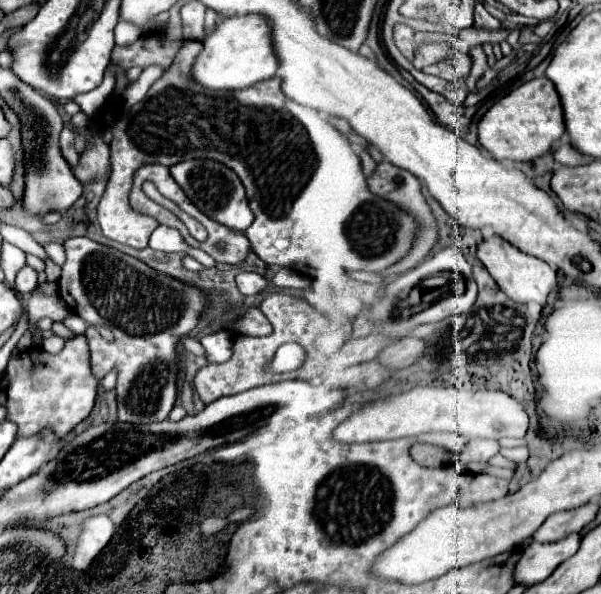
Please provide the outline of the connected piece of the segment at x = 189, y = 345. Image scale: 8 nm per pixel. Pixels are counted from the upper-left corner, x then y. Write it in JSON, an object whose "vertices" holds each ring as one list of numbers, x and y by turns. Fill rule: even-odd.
{"vertices":[[184,337,180,340,180,343,191,353,198,356,206,356,203,346,195,338]]}

